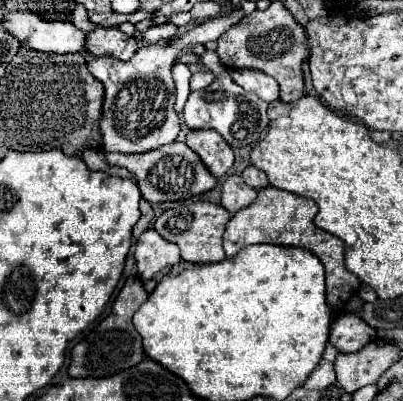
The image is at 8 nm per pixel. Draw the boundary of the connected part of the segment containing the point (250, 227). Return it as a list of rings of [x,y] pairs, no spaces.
[[[268,186],[266,190],[258,192],[258,198],[254,200],[254,204],[238,210],[230,218],[226,232],[224,232],[224,250],[226,250],[228,258],[232,258],[244,246],[262,244],[262,242],[278,244],[278,246],[298,246],[298,248],[310,250],[312,254],[316,254],[322,260],[322,264],[326,268],[328,302],[340,314],[344,310],[344,302],[360,286],[360,280],[354,274],[350,274],[344,266],[344,244],[342,244],[342,240],[336,238],[334,234],[314,226],[316,212],[318,212],[318,208],[316,208],[314,200],[302,198],[298,194],[290,194],[286,190],[276,190],[274,186]]]

